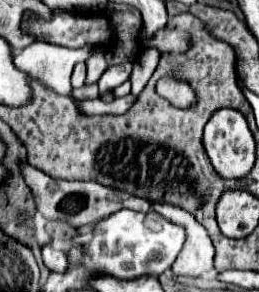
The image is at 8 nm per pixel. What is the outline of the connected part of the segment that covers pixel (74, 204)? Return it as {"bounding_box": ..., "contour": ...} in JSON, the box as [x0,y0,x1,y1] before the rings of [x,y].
{"bounding_box":[21,163,151,227],"contour":[[[21,163],[21,169],[23,169],[23,177],[25,177],[27,185],[33,191],[35,203],[39,203],[39,213],[51,221],[67,221],[75,227],[83,227],[83,225],[93,225],[97,221],[121,211],[123,207],[133,209],[133,211],[149,211],[149,207],[151,207],[147,201],[141,201],[139,197],[121,193],[119,189],[107,189],[105,185],[101,185],[97,181],[57,181],[27,163]]]}

